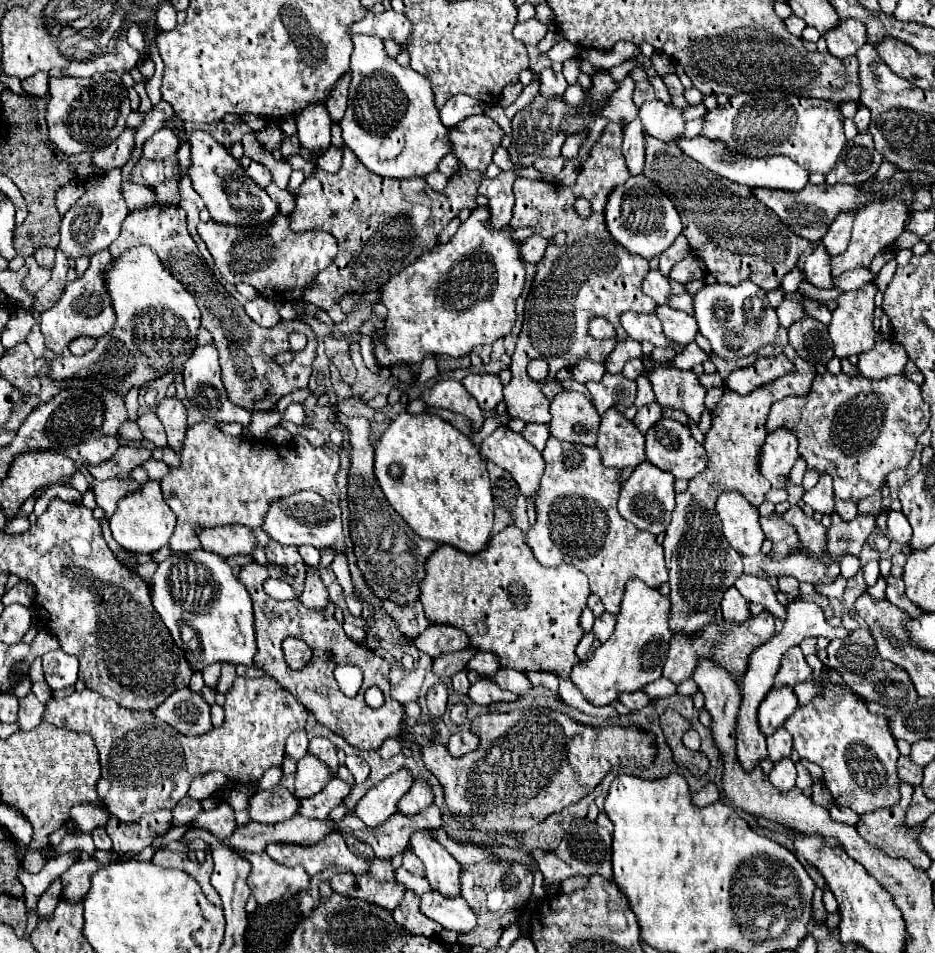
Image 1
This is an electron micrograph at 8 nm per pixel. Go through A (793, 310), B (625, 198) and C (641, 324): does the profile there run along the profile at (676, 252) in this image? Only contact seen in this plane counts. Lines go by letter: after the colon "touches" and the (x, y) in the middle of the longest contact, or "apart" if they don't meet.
A: apart
B: touches (670, 245)
C: apart

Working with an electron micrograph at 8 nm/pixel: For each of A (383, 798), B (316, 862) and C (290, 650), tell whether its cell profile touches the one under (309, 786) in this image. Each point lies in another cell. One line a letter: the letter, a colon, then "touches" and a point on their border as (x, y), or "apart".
A: apart
B: apart
C: apart

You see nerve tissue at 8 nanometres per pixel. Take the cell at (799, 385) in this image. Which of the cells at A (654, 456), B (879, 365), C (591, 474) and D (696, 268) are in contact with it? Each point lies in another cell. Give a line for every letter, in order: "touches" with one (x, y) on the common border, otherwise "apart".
A: touches (706, 466)
B: apart
C: touches (665, 562)
D: apart

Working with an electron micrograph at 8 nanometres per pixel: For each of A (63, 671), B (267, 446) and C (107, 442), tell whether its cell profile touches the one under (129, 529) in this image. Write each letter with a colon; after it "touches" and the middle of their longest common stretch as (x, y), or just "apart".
A: apart
B: touches (171, 510)
C: apart

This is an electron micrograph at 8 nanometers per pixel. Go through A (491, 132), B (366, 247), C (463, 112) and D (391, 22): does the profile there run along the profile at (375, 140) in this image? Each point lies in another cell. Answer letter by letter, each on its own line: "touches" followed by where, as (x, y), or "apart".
A: touches (450, 140)
B: touches (375, 173)
C: touches (441, 121)
D: touches (368, 35)

